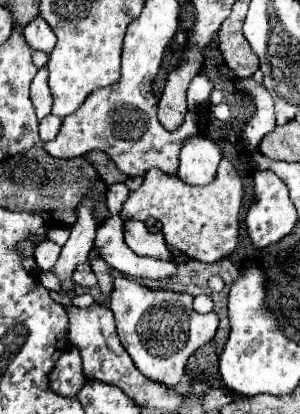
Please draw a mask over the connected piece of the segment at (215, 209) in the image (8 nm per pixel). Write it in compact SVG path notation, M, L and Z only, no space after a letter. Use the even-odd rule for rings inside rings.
M224 157L218 165L216 177L204 187L192 187L176 175L168 175L152 167L144 175L140 189L130 193L124 205L124 219L146 221L154 217L162 223L162 233L172 251L184 253L202 263L214 263L236 249L239 234L239 213L244 193L242 178L234 165Z

